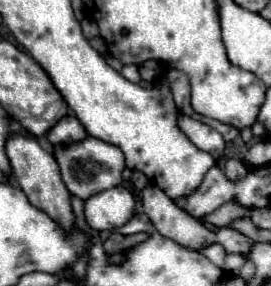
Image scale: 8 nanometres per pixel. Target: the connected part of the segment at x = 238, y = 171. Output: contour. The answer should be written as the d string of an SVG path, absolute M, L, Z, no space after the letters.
M229 158L229 160L225 160L225 162L223 162L223 170L225 170L225 174L227 174L229 180L243 178L243 176L249 172L247 166L243 164L243 160L239 160L239 158Z

